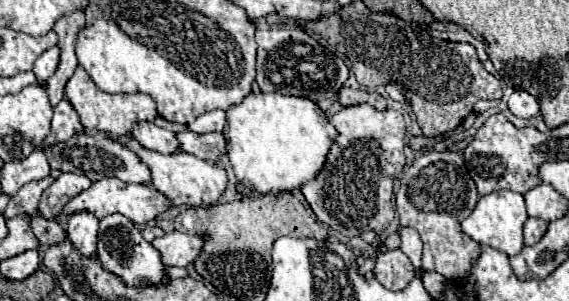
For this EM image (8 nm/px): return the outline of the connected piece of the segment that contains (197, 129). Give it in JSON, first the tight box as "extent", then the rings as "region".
{"extent":[187,110,225,134],"region":[[[213,110],[209,114],[201,114],[187,128],[195,134],[209,134],[209,132],[221,132],[223,126],[225,126],[225,112],[223,110]]]}

